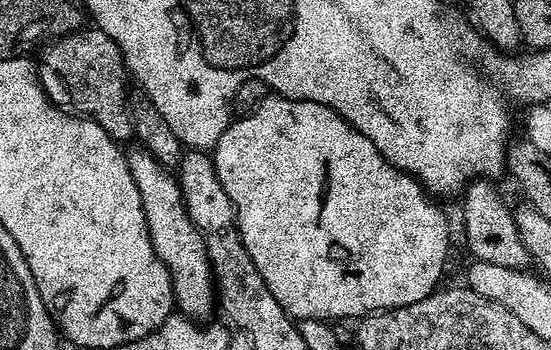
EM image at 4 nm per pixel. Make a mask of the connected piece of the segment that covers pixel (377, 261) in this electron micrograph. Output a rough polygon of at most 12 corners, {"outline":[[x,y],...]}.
{"outline":[[268,96],[214,146],[295,320],[434,293],[450,230],[331,106]]}

